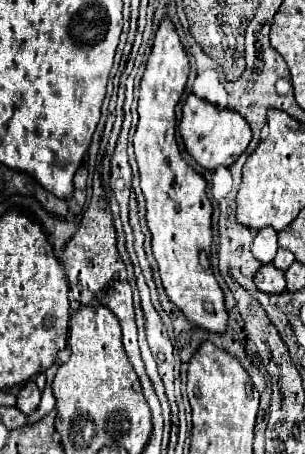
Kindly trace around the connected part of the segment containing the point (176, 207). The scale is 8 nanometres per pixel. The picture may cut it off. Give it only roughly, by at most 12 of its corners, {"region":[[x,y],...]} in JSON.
{"region":[[165,16],[139,86],[133,148],[163,288],[187,320],[227,326],[207,258],[213,204],[183,160],[189,70]]}

